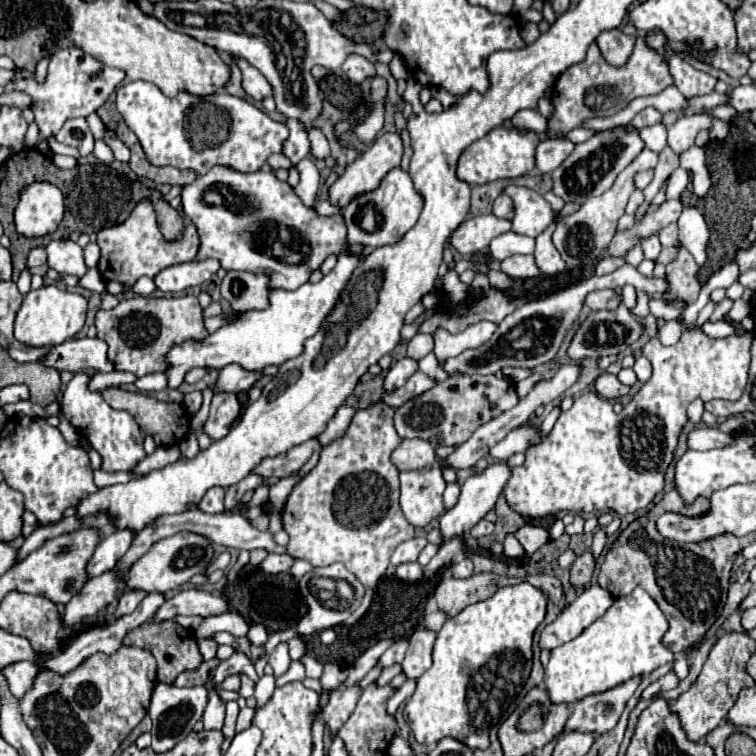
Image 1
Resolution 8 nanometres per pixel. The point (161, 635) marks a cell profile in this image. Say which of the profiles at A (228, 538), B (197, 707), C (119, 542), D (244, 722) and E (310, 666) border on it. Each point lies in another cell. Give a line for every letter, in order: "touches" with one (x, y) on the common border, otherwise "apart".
A: apart
B: touches (166, 682)
C: apart
D: apart
E: apart

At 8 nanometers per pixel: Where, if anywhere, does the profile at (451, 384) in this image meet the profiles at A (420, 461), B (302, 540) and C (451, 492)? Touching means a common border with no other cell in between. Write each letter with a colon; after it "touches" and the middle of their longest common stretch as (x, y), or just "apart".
A: touches (419, 438)
B: touches (394, 425)
C: apart

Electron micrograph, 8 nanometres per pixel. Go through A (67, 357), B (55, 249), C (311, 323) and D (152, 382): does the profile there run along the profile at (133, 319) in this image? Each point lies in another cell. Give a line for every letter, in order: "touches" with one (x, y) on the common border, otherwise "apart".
A: touches (107, 351)
B: apart
C: touches (181, 344)
D: touches (151, 372)

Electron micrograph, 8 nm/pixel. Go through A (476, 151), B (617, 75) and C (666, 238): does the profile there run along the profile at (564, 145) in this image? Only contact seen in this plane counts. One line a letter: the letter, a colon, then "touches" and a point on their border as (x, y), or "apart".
A: touches (534, 156)
B: touches (552, 139)
C: apart

